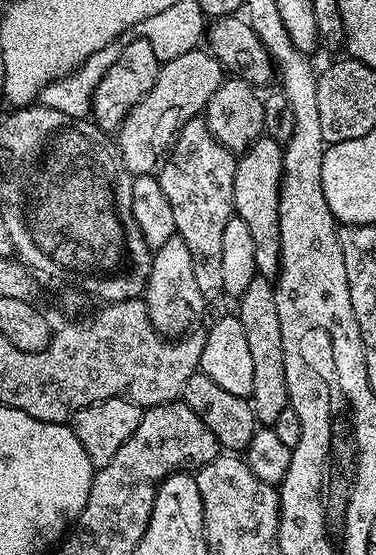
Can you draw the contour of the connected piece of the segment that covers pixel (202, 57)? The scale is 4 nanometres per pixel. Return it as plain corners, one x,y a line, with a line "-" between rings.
206,49
189,51
161,64
152,89
127,113
116,135
119,145
122,146
122,163
130,170
129,174
131,176
154,175
164,151
162,138
165,137
166,131
175,130
174,118
179,115
179,120
185,121
197,116
205,108
212,93
216,93
216,89
223,82
222,64

